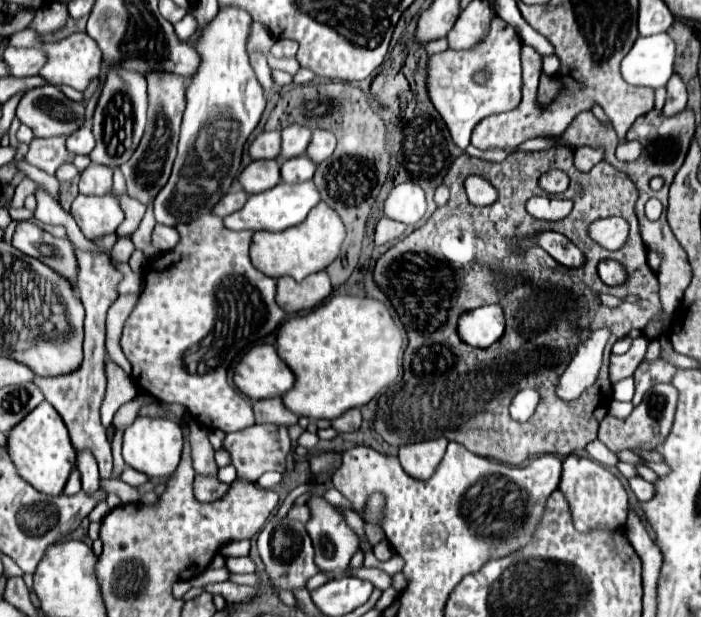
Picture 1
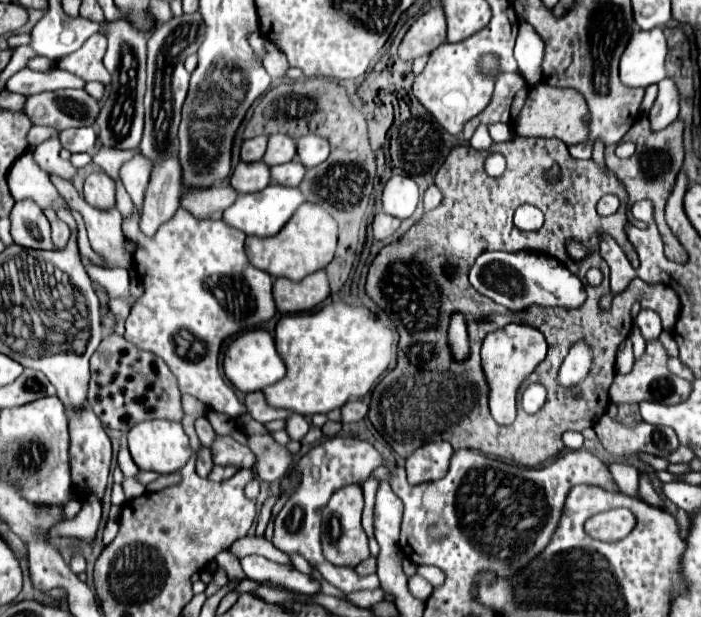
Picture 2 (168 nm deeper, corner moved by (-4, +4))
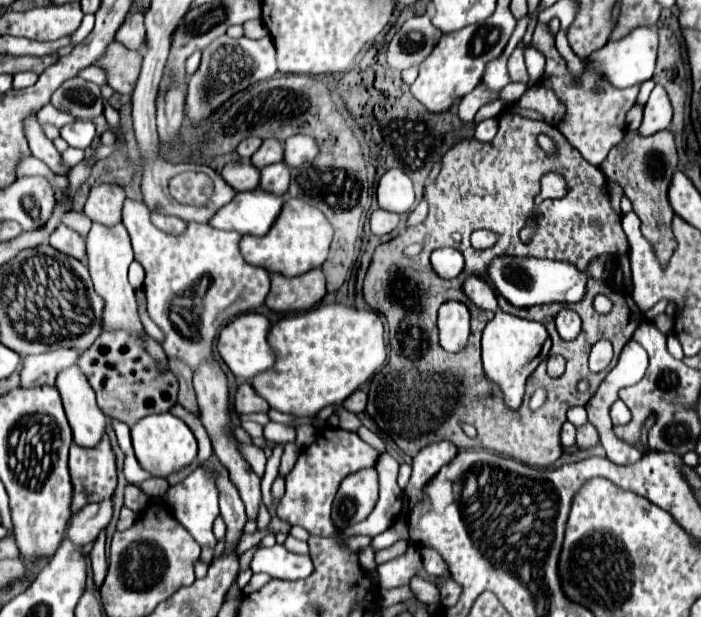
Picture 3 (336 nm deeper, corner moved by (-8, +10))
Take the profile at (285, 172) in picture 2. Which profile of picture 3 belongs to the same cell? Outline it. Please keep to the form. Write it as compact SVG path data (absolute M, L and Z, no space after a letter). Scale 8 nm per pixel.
M283 163L267 165L261 171L259 189L271 189L273 193L287 193L289 187L289 167Z

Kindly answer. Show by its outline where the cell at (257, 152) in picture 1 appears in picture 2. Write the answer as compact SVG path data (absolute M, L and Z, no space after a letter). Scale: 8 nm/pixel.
M259 135L253 139L247 139L241 147L241 159L243 161L261 161L267 151L267 135Z

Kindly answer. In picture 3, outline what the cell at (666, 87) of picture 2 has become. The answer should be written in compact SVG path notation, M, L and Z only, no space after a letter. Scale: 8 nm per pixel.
M655 85L649 101L645 103L643 121L637 129L637 133L643 137L649 137L657 131L667 129L671 123L671 115L673 115L673 109L671 109L671 101L667 99L667 93L663 91L661 85Z

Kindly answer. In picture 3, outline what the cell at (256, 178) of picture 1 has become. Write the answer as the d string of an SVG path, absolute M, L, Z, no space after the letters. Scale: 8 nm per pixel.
M233 161L227 163L221 171L221 177L235 189L257 189L259 187L259 169L253 167L249 161Z

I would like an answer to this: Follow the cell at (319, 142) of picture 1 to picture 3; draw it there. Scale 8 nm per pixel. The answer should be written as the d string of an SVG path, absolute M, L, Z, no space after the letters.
M293 135L283 143L283 163L291 167L299 167L311 161L315 155L317 155L317 143L307 135Z

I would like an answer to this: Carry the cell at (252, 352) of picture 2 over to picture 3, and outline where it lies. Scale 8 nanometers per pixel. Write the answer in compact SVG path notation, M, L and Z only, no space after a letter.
M243 313L239 317L235 317L235 321L227 323L217 339L217 351L221 355L221 359L227 363L227 367L233 371L235 377L245 377L251 379L253 375L267 371L273 365L273 351L267 343L267 335L269 335L269 321L265 315L261 313Z

